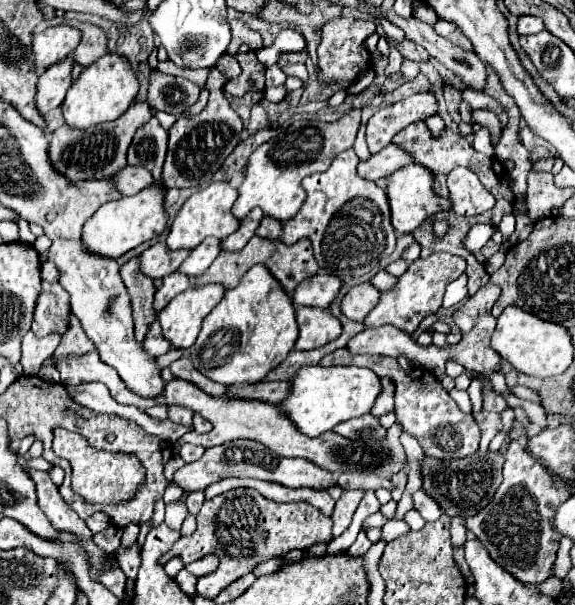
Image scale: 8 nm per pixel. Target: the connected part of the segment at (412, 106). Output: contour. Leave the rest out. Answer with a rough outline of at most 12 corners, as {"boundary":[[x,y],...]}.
{"boundary":[[433,91],[379,109],[367,123],[371,153],[395,133],[437,113]]}

